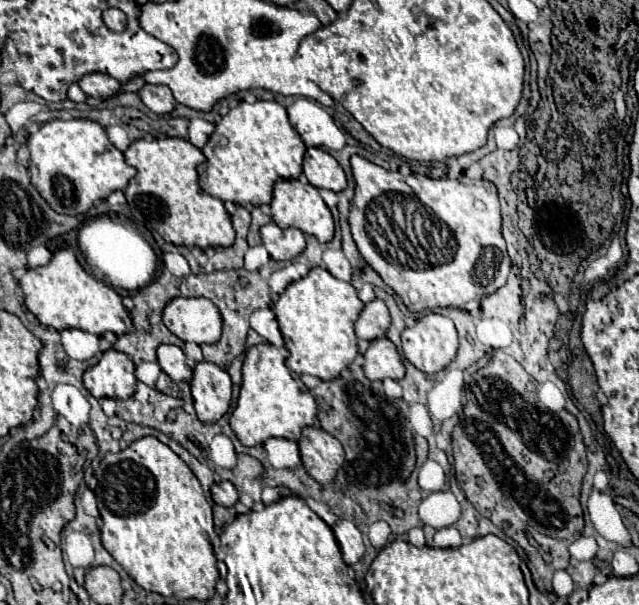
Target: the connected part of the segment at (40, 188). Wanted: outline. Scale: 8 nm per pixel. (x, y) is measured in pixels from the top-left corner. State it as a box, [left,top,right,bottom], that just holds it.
[27,120,137,216]

